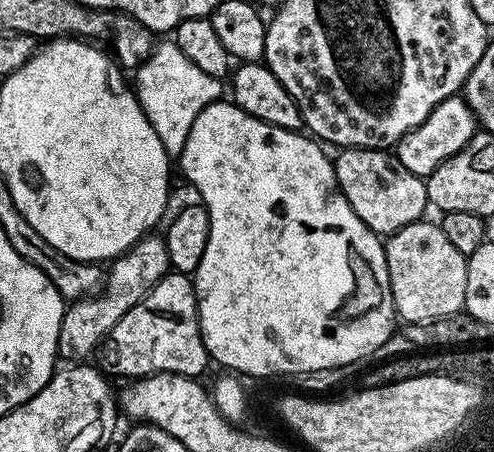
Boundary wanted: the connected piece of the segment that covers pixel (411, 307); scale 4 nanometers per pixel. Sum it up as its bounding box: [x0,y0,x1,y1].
[384,220,468,323]

